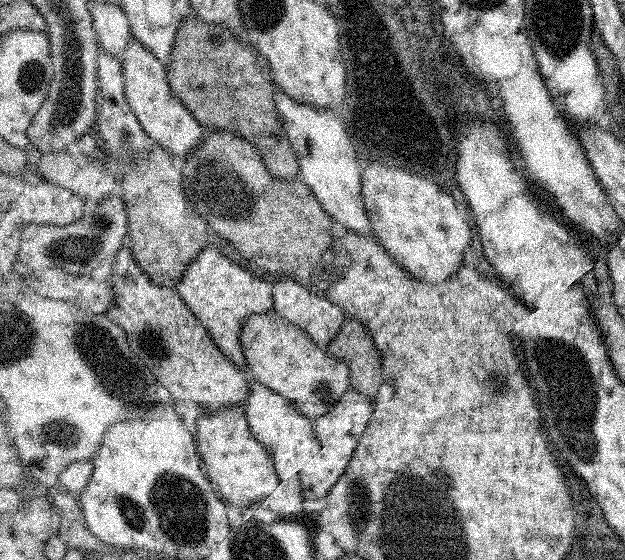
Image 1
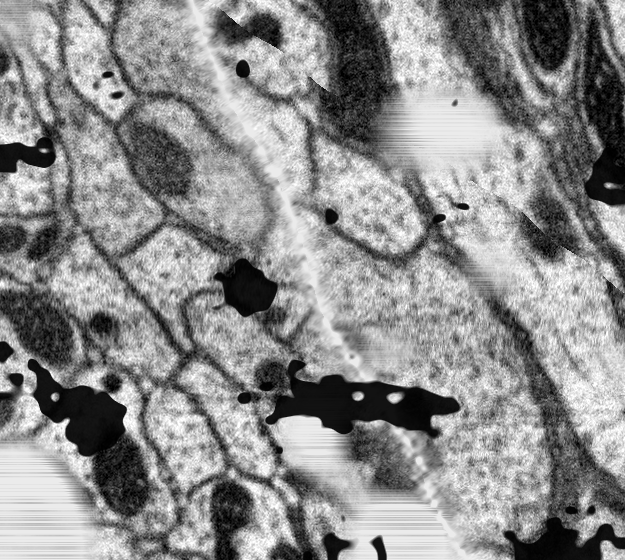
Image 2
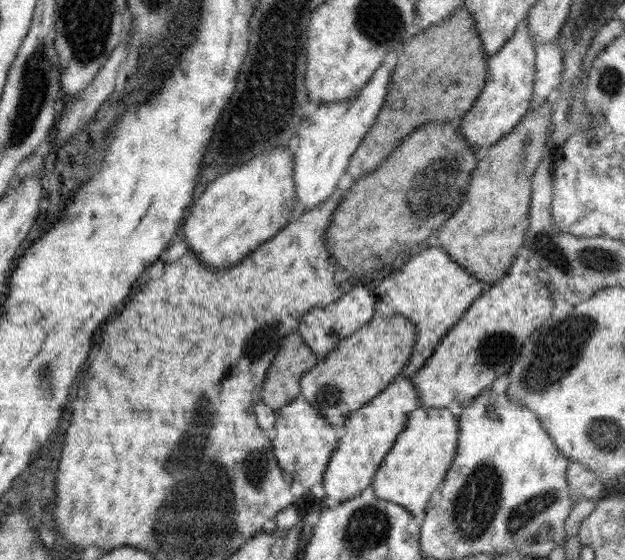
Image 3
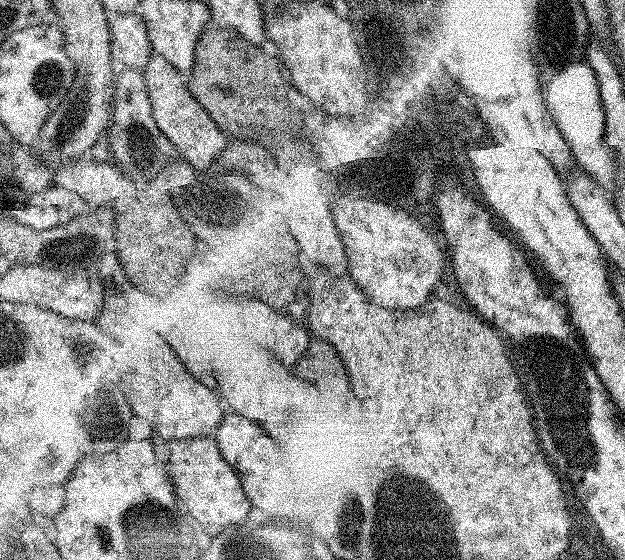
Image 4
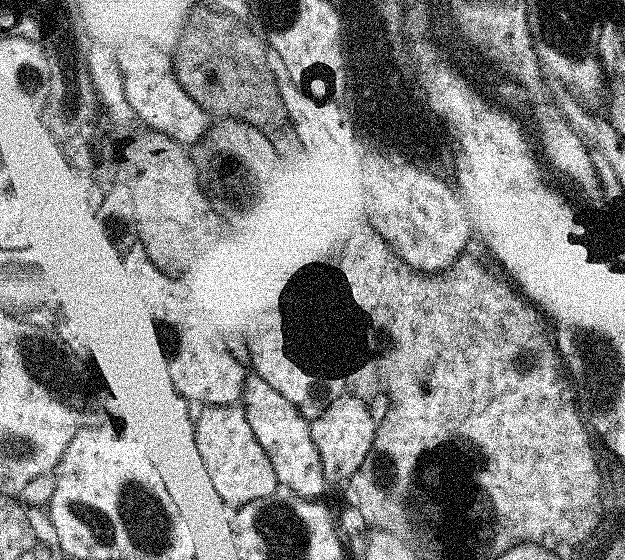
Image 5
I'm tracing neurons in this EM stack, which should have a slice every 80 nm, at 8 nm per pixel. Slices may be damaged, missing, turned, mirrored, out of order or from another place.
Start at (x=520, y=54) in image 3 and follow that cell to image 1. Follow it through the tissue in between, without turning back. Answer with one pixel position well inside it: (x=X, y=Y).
(x=169, y=125)

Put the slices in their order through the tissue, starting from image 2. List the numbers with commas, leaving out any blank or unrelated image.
2, 3, 5, 1, 4

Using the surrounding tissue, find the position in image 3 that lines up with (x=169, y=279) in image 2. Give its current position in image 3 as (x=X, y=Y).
(x=438, y=298)

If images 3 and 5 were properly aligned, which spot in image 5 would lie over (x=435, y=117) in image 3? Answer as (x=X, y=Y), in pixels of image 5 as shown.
(x=221, y=103)

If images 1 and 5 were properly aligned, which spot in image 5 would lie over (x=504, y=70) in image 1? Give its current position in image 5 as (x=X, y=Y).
(x=514, y=71)

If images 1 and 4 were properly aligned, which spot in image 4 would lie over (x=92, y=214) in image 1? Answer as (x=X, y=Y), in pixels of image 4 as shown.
(x=70, y=217)

